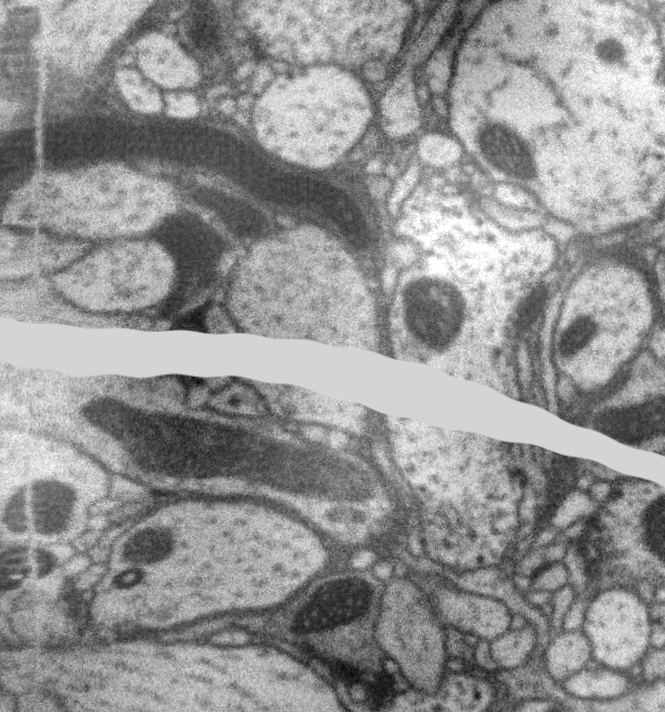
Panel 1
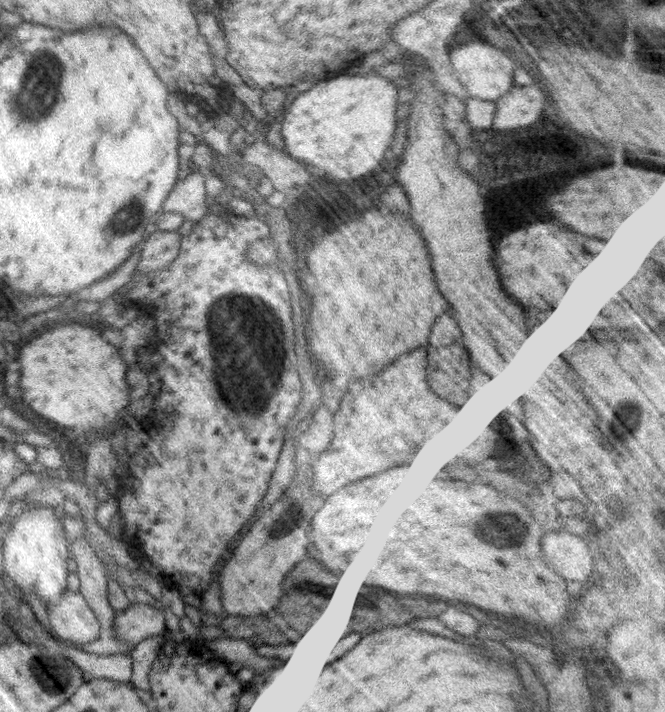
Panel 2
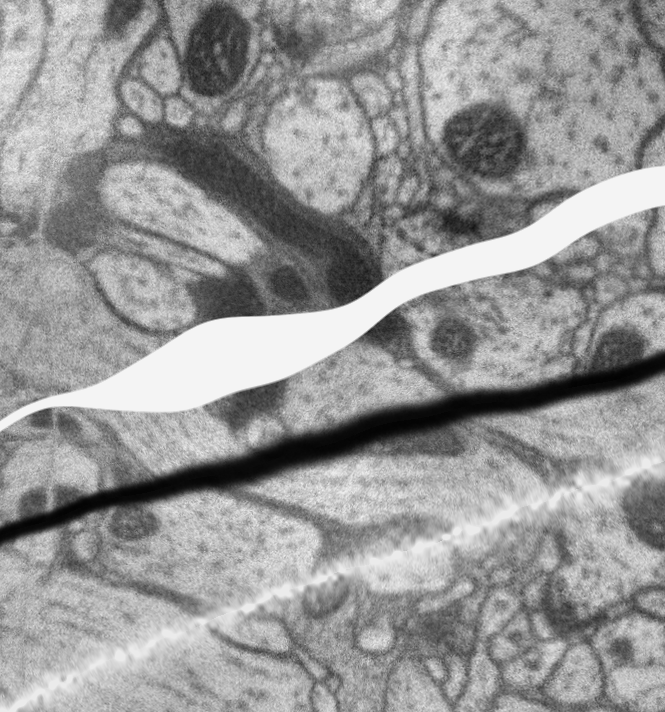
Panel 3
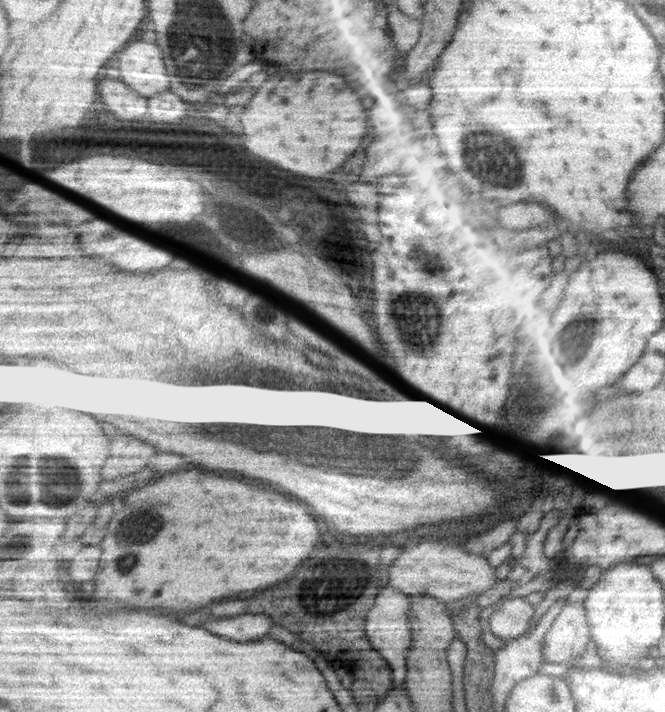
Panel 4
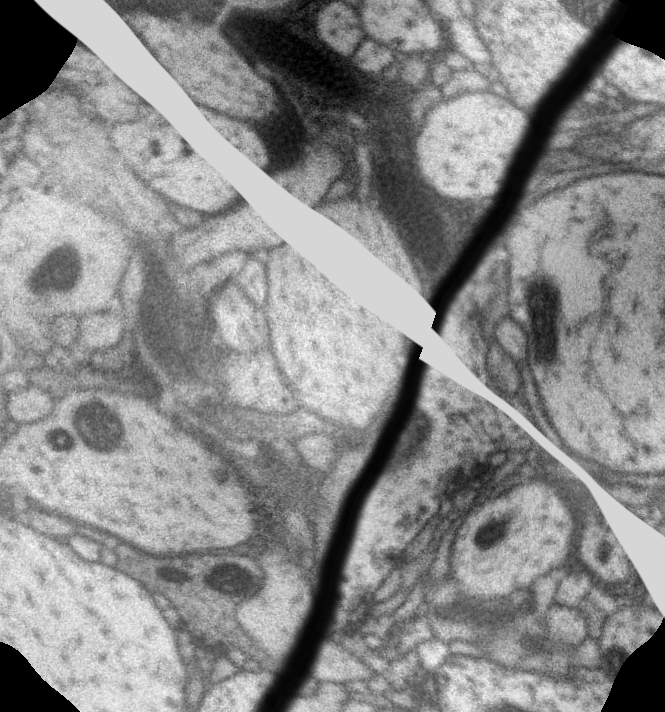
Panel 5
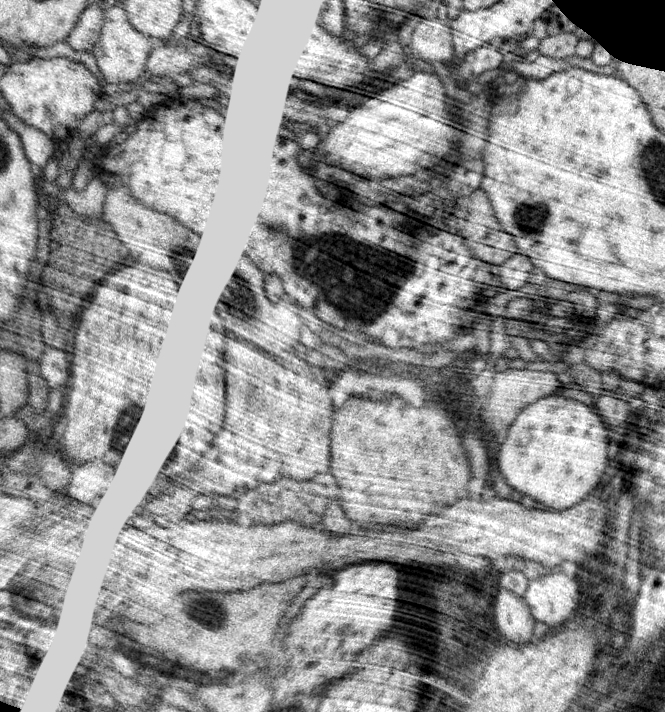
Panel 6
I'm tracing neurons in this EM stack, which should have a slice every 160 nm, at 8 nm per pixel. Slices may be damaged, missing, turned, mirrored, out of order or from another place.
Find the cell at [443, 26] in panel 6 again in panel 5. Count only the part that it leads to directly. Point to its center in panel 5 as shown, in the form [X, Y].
[566, 628]

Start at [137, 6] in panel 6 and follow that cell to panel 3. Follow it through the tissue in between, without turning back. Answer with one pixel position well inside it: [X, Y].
[578, 683]

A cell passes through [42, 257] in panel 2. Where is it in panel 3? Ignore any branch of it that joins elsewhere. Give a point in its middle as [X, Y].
[539, 71]

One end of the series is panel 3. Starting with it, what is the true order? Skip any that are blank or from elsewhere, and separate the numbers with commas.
3, 4, 1, 5, 2, 6

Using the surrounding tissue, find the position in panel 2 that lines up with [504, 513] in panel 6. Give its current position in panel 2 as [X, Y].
[417, 144]

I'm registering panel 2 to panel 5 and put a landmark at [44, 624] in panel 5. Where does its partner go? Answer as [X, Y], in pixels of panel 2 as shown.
[441, 705]

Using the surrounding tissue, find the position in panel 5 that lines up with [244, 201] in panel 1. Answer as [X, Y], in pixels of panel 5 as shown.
[367, 175]

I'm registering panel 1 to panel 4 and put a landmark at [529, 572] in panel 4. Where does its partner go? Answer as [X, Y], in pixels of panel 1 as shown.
[521, 606]

